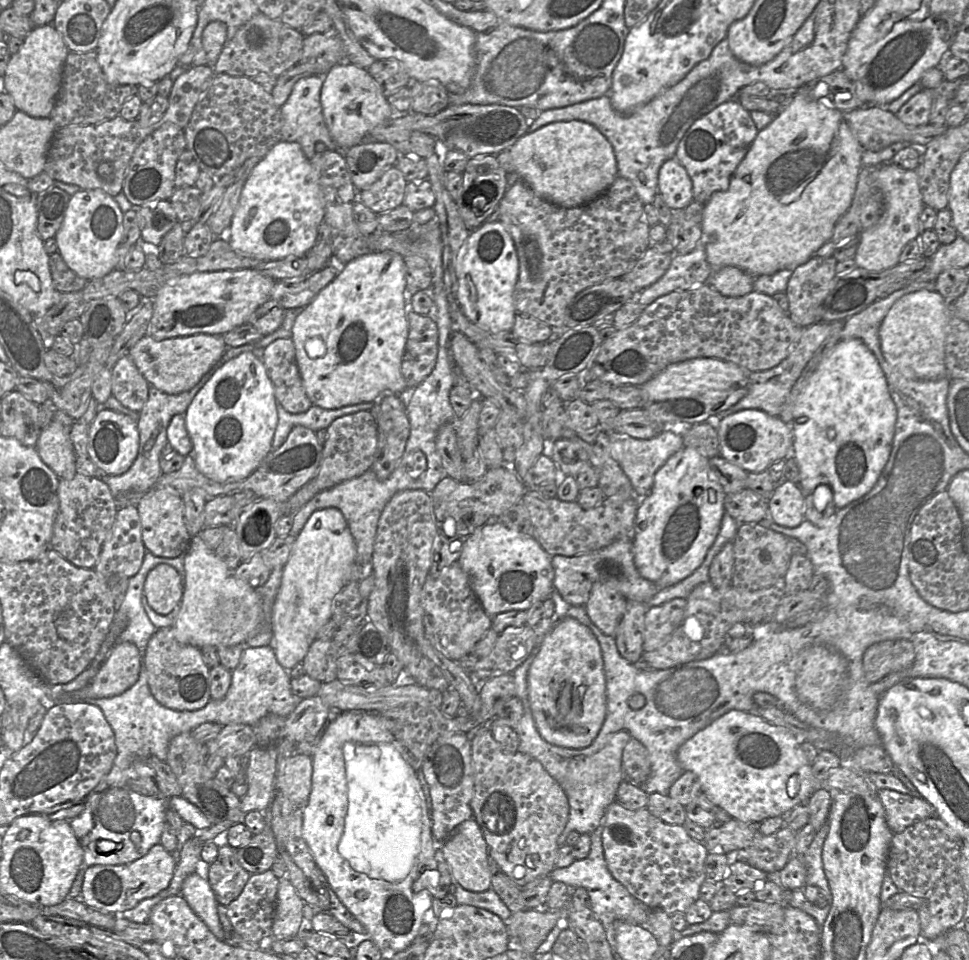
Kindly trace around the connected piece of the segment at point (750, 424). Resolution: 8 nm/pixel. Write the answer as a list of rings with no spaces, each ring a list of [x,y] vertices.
[[[744,409],[724,417],[716,428],[720,456],[748,473],[766,471],[774,462],[791,457],[793,433],[779,417],[758,409]]]

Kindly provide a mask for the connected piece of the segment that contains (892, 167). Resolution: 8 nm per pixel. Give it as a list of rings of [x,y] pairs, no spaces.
[[[890,162],[879,166],[879,183],[884,194],[885,208],[879,221],[862,231],[857,253],[857,267],[880,272],[899,264],[904,246],[921,234],[920,214],[925,207],[915,170],[906,170]]]

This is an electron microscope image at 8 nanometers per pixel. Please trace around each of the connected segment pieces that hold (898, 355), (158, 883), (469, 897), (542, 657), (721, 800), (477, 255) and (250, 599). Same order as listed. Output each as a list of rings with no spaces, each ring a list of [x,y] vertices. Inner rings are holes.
[[[923,289],[902,296],[880,326],[880,346],[885,360],[909,379],[935,381],[946,377],[947,322],[948,303],[937,291]]]
[[[160,843],[152,846],[143,857],[128,864],[84,867],[80,899],[87,906],[102,912],[123,913],[134,908],[140,901],[166,889],[173,877],[175,867],[173,853],[166,851]]]
[[[455,881],[454,885],[453,893],[458,905],[470,905],[485,909],[500,917],[504,922],[510,918],[512,912],[493,889],[490,888],[484,892],[471,892],[465,890]]]
[[[565,617],[546,634],[528,671],[530,709],[536,728],[548,743],[571,749],[590,746],[606,716],[606,678],[599,642],[591,629],[578,620]]]
[[[730,710],[713,721],[704,729],[698,731],[690,739],[685,741],[677,751],[677,760],[684,772],[690,771],[698,776],[701,784],[701,792],[707,796],[711,803],[726,811],[733,819],[744,823],[761,823],[767,818],[777,816],[782,817],[784,814],[791,811],[794,807],[800,804],[808,804],[808,800],[813,795],[813,793],[821,788],[828,790],[830,796],[833,798],[833,796],[836,796],[837,793],[842,793],[842,791],[850,791],[854,787],[857,787],[861,784],[872,784],[870,781],[868,781],[867,774],[872,772],[856,771],[846,766],[840,766],[837,769],[834,769],[834,771],[832,771],[832,773],[830,773],[825,780],[816,779],[813,774],[812,765],[809,763],[801,744],[790,730],[771,724],[755,713],[744,712],[740,710]]]
[[[500,221],[483,224],[470,233],[459,251],[456,269],[457,300],[469,321],[493,334],[511,332],[517,313],[514,292],[519,259],[514,241]]]
[[[199,535],[192,537],[185,553],[183,595],[179,604],[178,613],[171,625],[174,638],[182,644],[189,644],[197,648],[203,646],[235,646],[245,645],[250,636],[257,630],[262,619],[261,597],[255,588],[234,574],[209,549]]]

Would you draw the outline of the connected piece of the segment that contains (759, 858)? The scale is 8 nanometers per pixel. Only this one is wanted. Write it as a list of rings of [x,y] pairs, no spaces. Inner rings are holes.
[[[787,826],[769,836],[757,833],[747,848],[737,851],[738,861],[744,861],[769,876],[776,876],[793,857],[797,834]]]

